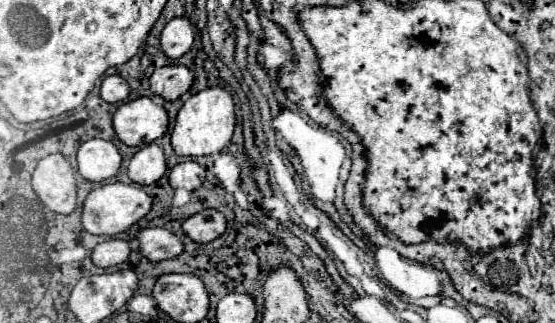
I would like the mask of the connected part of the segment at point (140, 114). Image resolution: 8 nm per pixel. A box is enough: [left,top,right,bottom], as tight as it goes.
[112,97,168,147]

